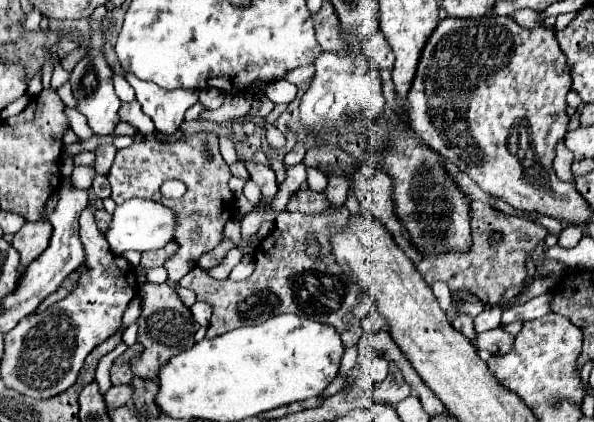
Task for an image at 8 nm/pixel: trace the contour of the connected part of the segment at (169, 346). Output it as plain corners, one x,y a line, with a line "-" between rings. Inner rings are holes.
145,282
139,288
139,296
143,302
141,316
139,316
139,334
137,340
145,346
141,358
131,362
131,370
139,378
153,378
157,380
157,370
161,370
161,364
169,362
169,358
189,350
189,346
195,344
193,336
197,332
197,324
191,318
189,308
179,300
175,290
167,284
153,284

